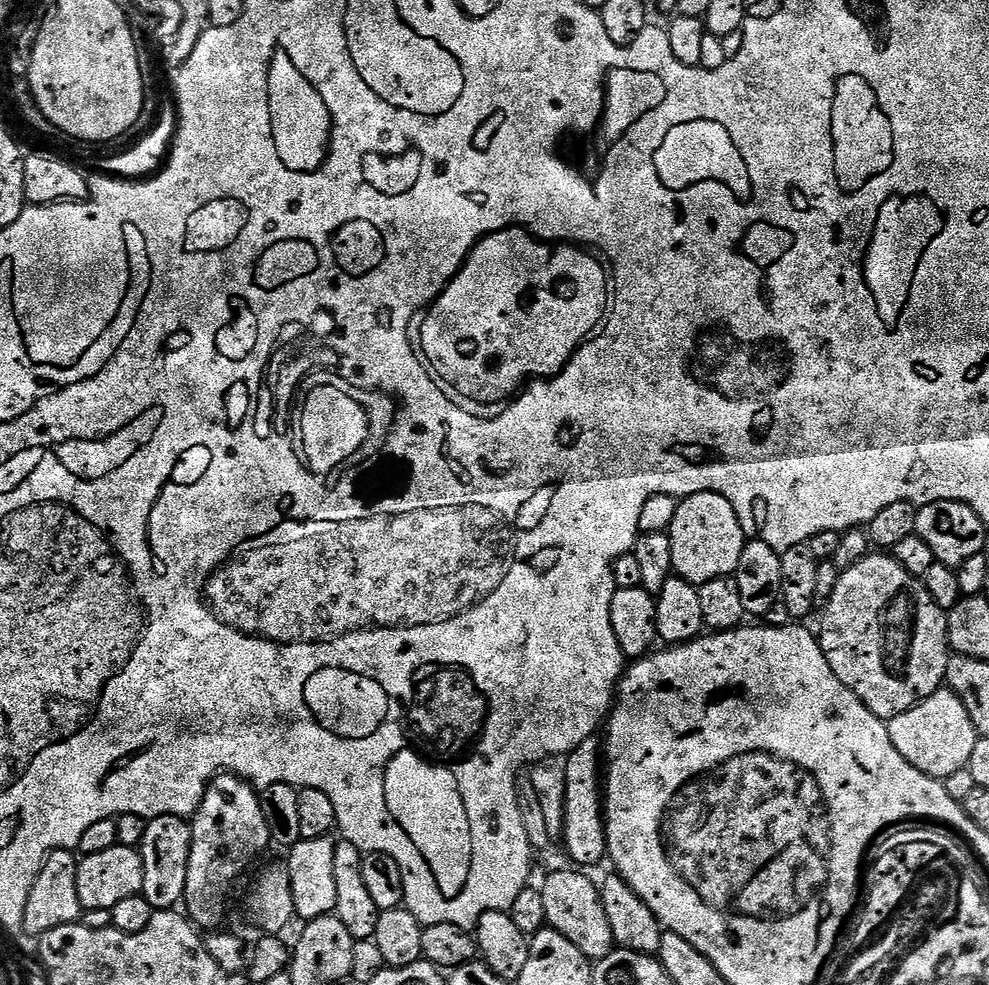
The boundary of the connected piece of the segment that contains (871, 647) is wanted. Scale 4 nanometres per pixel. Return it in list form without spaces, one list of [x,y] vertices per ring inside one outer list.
[[[869,554],[860,560],[854,566],[843,569],[837,582],[836,589],[833,590],[832,596],[826,600],[828,613],[824,616],[824,633],[819,633],[818,639],[821,648],[824,650],[824,657],[830,662],[830,666],[834,670],[834,674],[840,681],[857,698],[859,698],[867,708],[885,722],[893,720],[898,714],[906,714],[906,710],[910,710],[916,704],[930,698],[936,692],[941,691],[942,685],[945,683],[948,675],[948,662],[950,659],[950,645],[948,643],[948,618],[946,613],[938,606],[938,602],[934,600],[928,593],[928,588],[921,577],[910,574],[910,570],[906,570],[906,566],[902,566],[891,554]]]

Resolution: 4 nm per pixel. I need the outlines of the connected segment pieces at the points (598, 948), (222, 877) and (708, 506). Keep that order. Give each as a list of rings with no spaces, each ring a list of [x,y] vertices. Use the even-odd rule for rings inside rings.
[[[583,871],[552,872],[548,881],[542,885],[544,905],[546,906],[546,924],[558,934],[570,938],[578,950],[590,962],[606,958],[617,947],[616,939],[610,928],[610,918],[607,917],[600,897],[600,888]]]
[[[221,774],[212,781],[200,811],[191,821],[192,854],[184,900],[187,915],[200,930],[216,930],[224,920],[224,899],[232,883],[272,844],[272,835],[262,814],[261,793],[235,774]]]
[[[720,492],[683,497],[667,533],[674,550],[672,570],[679,579],[699,586],[723,576],[735,577],[744,554],[746,529],[734,506]]]

